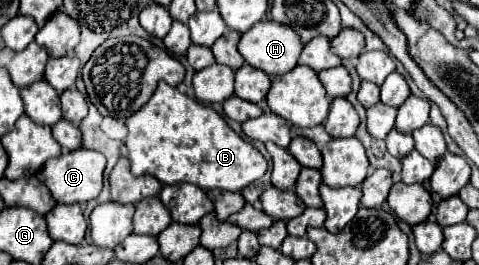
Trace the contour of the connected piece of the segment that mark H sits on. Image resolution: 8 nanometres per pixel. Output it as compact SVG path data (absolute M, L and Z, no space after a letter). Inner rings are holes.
M261 20L239 40L239 52L245 62L269 76L285 74L295 68L301 48L299 36L273 20Z

